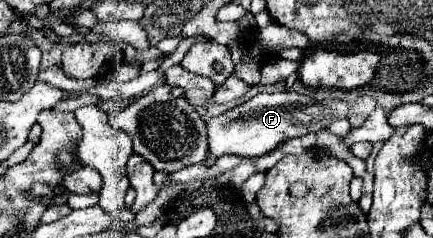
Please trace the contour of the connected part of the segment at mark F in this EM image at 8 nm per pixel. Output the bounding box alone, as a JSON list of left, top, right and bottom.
[202,91,348,167]

